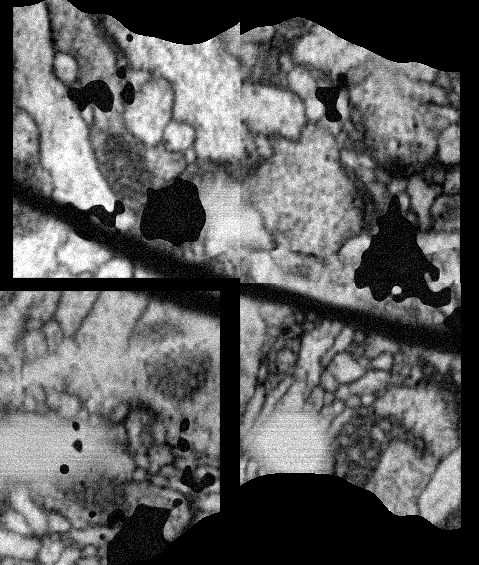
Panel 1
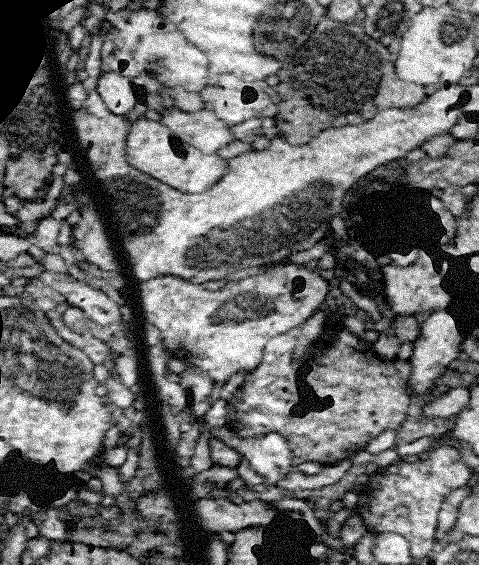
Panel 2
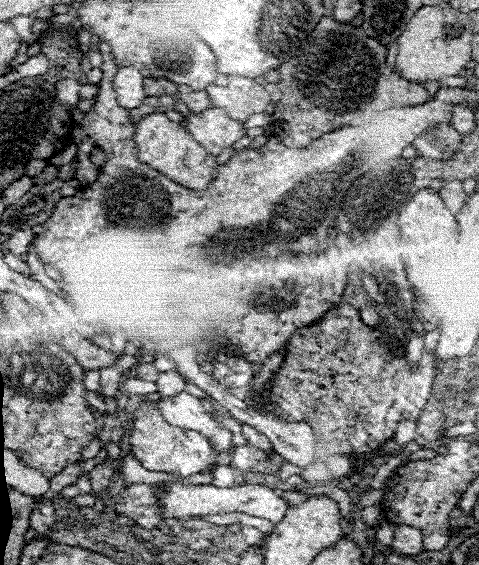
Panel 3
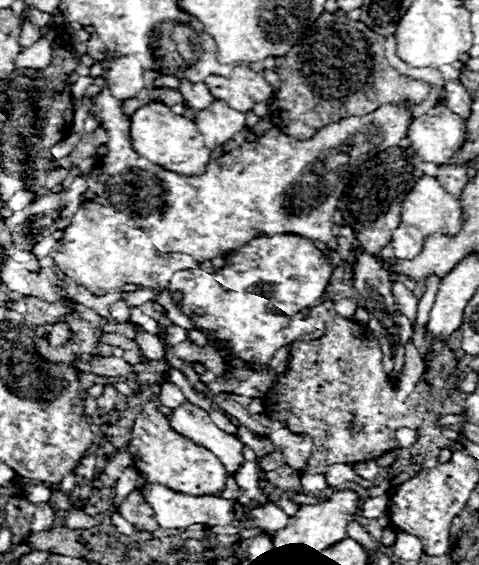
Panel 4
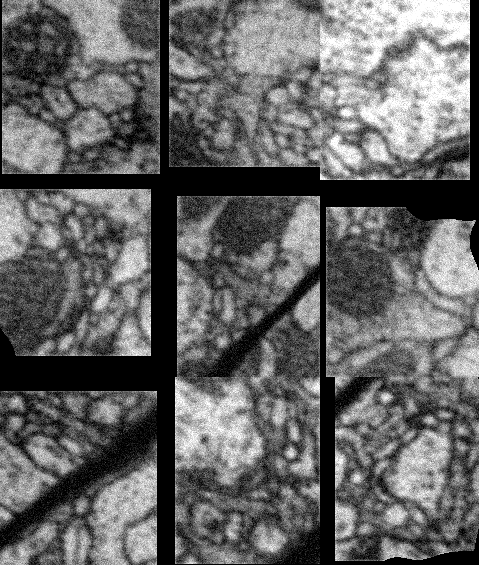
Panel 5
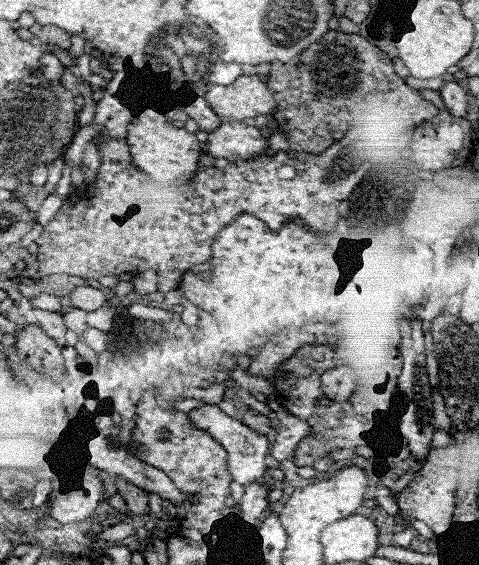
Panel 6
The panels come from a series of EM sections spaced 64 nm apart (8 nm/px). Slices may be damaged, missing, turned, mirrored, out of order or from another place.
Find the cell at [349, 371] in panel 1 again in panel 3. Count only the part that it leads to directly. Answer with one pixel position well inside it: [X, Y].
[111, 377]

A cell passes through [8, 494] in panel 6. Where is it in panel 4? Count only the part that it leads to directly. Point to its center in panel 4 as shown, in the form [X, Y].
[19, 513]

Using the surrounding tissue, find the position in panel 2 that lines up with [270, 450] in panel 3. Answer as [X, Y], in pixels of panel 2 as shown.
[235, 460]

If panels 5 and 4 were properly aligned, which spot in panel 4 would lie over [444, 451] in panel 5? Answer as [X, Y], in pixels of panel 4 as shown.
[456, 482]

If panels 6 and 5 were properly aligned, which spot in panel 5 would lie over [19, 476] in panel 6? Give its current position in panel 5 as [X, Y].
[207, 501]

